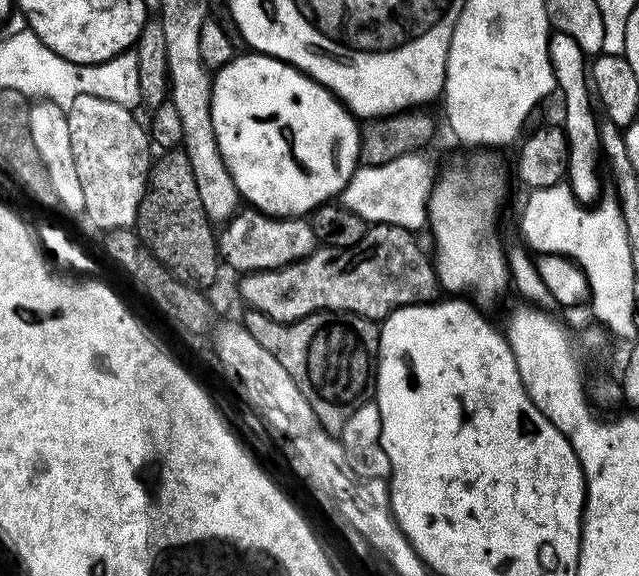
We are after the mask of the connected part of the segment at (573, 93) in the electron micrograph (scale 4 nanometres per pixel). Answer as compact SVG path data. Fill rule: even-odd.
M555 31L548 42L548 53L557 91L564 96L562 127L567 134L568 174L567 183L582 206L595 205L600 193L598 162L600 163L600 133L597 117L590 108L592 98L588 81L588 60L581 47L569 35Z

